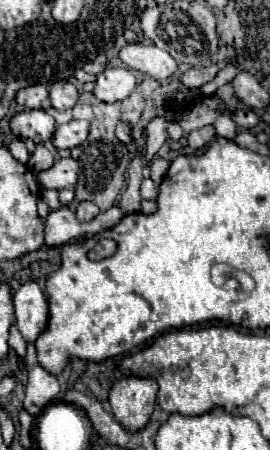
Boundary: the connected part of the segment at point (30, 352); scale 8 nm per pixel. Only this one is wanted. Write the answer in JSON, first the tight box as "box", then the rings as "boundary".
{"box":[23,344,59,416],"boundary":[[[27,344],[25,360],[29,368],[29,382],[27,382],[23,406],[31,416],[39,416],[45,410],[45,406],[59,394],[59,382],[53,374],[49,374],[37,364],[37,354],[33,344]]]}

